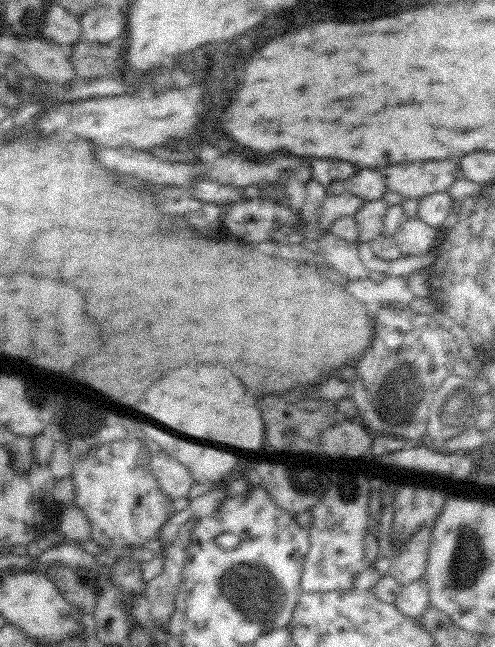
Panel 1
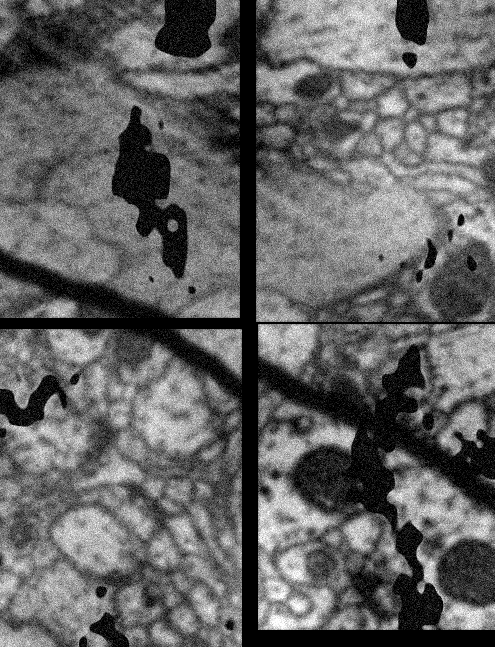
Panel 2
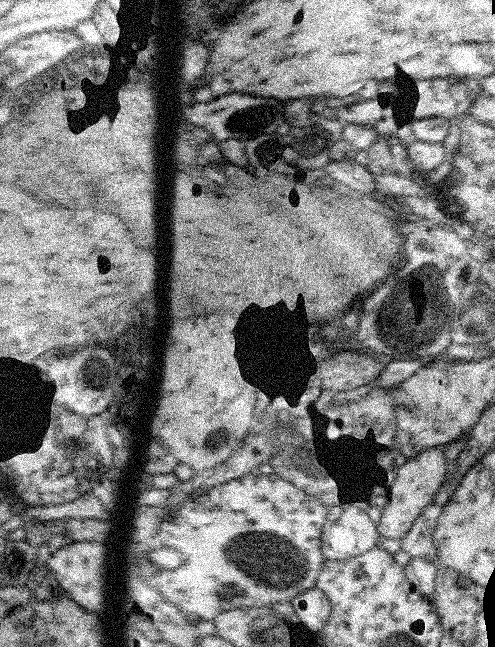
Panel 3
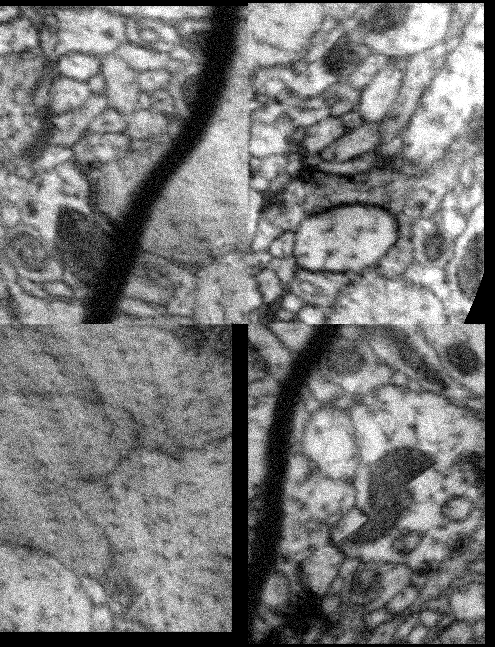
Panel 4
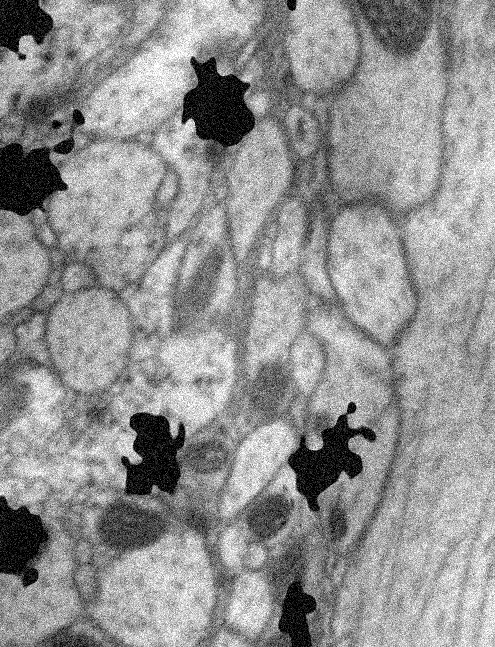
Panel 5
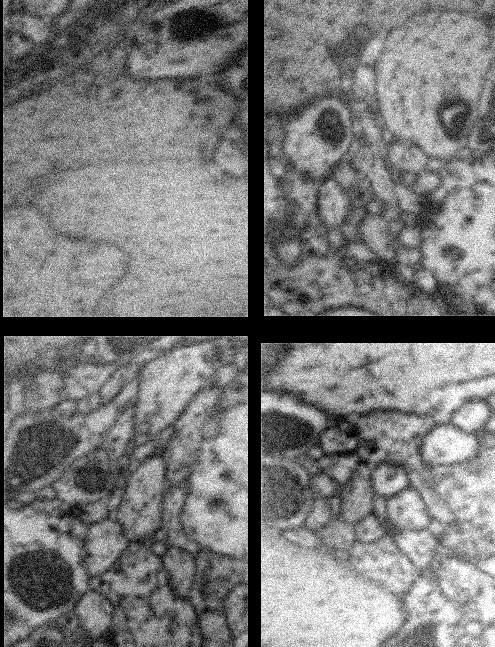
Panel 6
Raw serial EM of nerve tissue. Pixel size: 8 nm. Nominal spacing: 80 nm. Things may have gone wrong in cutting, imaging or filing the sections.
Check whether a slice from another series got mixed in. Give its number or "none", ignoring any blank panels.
5

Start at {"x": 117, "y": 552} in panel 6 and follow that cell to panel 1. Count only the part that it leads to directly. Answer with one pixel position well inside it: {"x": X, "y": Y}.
{"x": 339, "y": 530}

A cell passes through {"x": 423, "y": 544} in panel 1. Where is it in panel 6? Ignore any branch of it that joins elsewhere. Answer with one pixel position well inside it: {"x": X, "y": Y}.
{"x": 172, "y": 518}

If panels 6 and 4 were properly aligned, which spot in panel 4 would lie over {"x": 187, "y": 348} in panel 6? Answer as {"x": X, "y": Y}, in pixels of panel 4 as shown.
{"x": 44, "y": 301}

